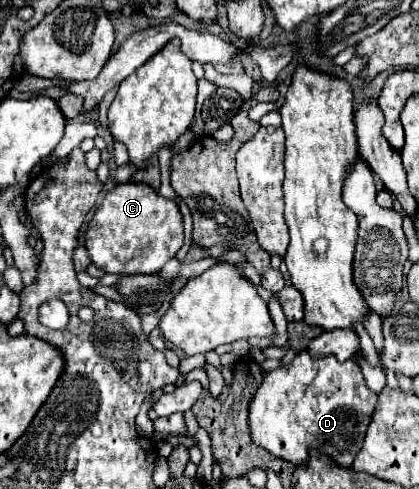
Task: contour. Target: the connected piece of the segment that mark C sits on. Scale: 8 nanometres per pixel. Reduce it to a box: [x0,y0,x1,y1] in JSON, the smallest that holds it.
[85,183,183,273]

